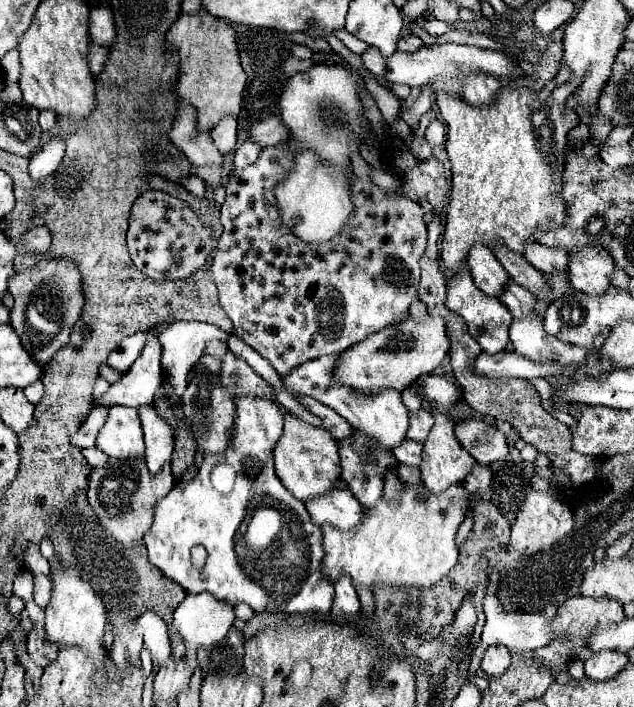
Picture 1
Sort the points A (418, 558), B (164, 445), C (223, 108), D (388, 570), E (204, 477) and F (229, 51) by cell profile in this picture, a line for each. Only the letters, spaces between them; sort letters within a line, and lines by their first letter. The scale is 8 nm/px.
A D
B
C F
E

